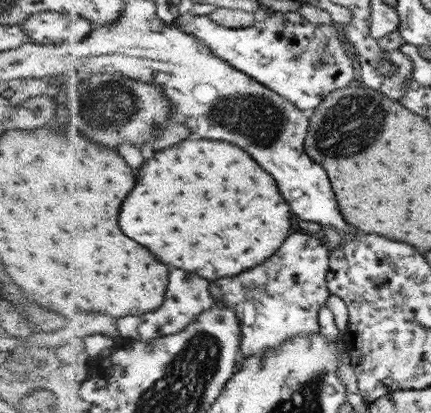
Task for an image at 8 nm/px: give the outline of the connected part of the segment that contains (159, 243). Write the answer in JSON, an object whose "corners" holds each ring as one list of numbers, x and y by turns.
{"corners":[[195,136,156,153,156,157,144,165,136,191,128,203,124,203,120,225,132,239,144,243,164,259,164,263,218,280,240,275,271,259,293,232,292,219,290,203,280,193,276,179,262,169,248,151,234,143]]}

